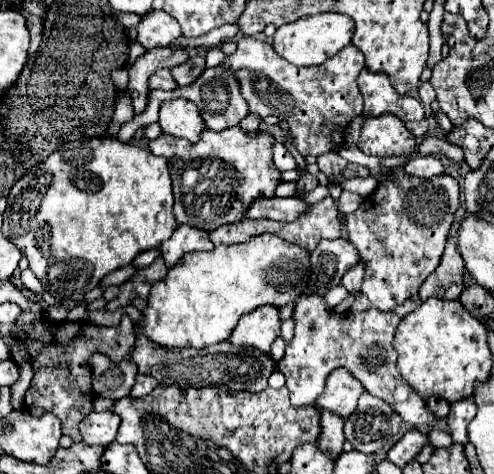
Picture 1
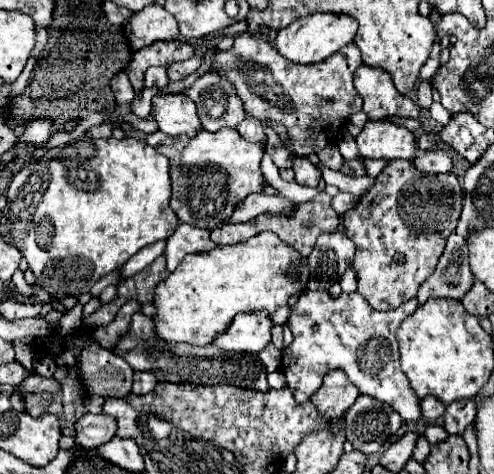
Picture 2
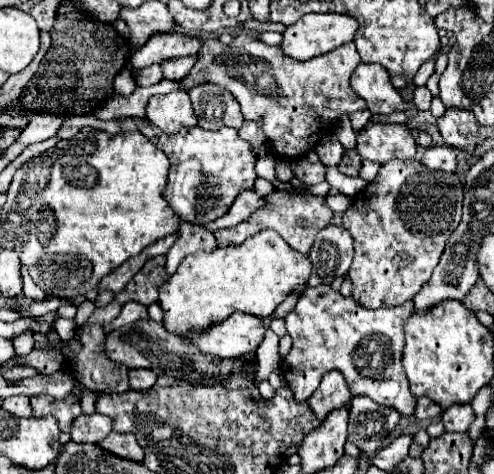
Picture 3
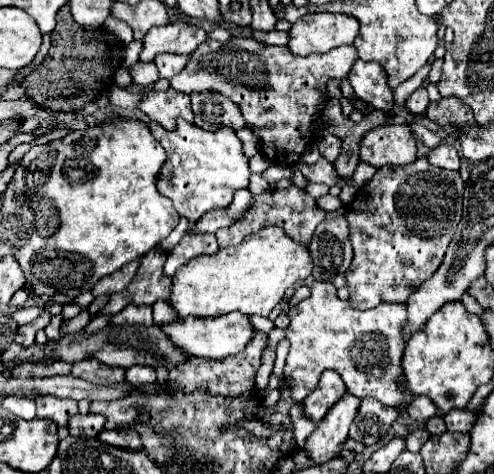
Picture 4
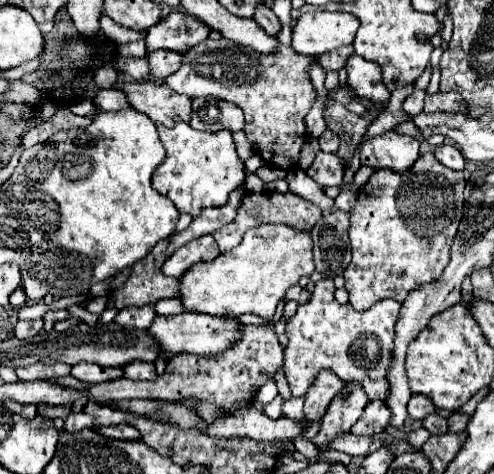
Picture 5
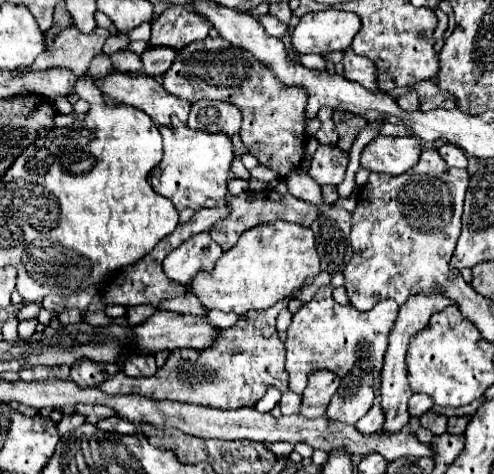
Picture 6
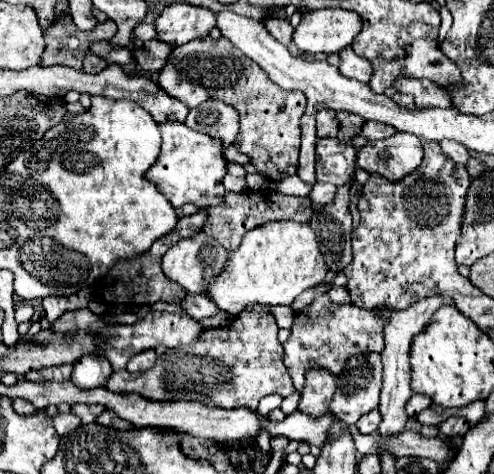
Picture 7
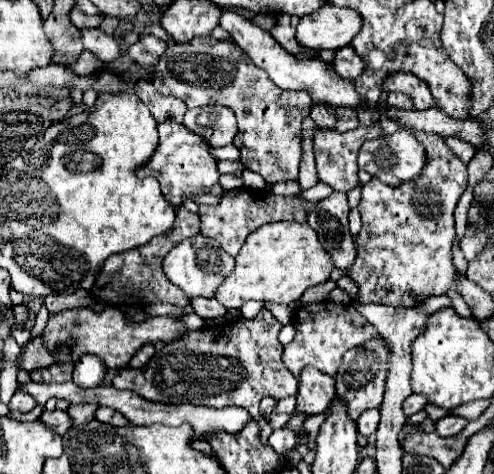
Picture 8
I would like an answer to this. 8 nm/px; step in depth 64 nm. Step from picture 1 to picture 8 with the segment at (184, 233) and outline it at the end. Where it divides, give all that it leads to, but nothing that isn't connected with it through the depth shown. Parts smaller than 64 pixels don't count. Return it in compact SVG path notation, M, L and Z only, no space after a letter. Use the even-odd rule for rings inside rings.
M202 234L194 236L192 240L182 240L174 250L170 250L162 262L166 278L176 284L184 294L194 300L194 298L214 298L218 286L226 280L228 274L232 274L232 268L236 266L236 260L228 256L216 240L206 238Z

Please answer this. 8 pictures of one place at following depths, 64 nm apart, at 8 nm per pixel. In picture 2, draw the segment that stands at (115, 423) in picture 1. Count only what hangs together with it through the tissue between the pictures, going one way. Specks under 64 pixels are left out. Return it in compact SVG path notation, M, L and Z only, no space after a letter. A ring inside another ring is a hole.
M84 414L74 424L76 446L98 448L116 434L116 420L108 414Z

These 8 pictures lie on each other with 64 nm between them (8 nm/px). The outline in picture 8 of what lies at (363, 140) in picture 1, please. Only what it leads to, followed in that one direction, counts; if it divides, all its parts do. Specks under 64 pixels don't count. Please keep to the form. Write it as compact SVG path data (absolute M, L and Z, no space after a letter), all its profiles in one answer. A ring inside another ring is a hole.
M398 130L392 136L382 136L382 138L376 138L376 140L368 140L360 148L360 154L358 154L358 166L362 170L366 170L370 176L382 180L388 186L400 186L402 182L416 180L422 174L426 162L428 162L426 150L406 130Z

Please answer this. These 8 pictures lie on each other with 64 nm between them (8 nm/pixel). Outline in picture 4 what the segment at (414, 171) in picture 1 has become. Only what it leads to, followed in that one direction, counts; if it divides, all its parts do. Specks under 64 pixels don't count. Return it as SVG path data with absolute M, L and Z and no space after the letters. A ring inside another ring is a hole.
M440 144L428 152L430 164L446 170L460 170L460 154L452 144Z

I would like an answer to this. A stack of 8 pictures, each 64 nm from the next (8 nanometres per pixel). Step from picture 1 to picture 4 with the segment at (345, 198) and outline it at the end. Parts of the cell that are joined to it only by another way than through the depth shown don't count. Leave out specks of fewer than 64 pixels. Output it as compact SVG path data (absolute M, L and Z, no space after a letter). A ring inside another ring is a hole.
M330 194L316 198L316 202L318 202L318 206L320 206L322 210L326 210L326 212L334 212L334 210L340 210L340 206L342 206L342 202L340 202L338 198L330 196Z

